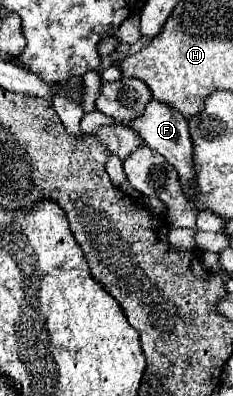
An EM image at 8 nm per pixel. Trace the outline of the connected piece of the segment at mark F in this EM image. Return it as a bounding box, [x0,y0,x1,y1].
[123,99,193,185]

